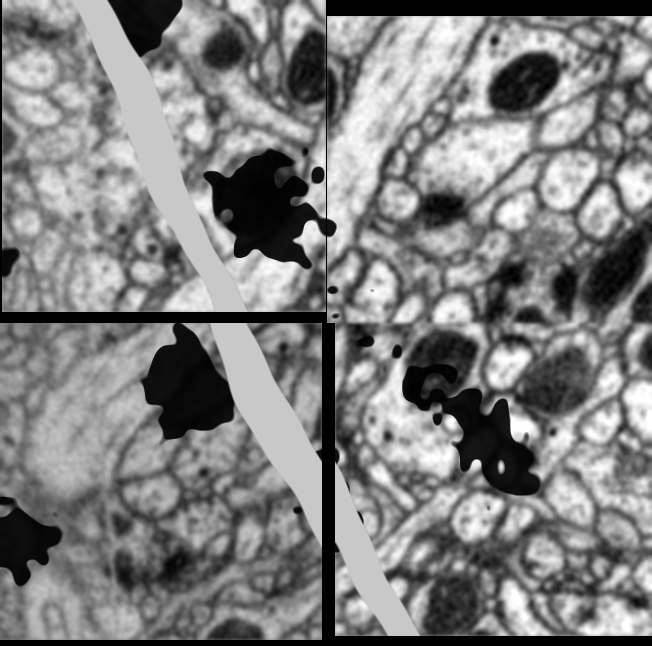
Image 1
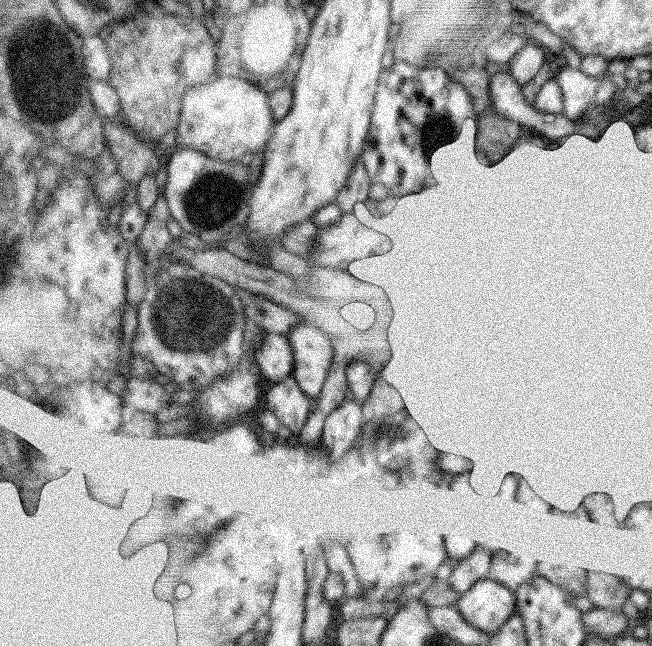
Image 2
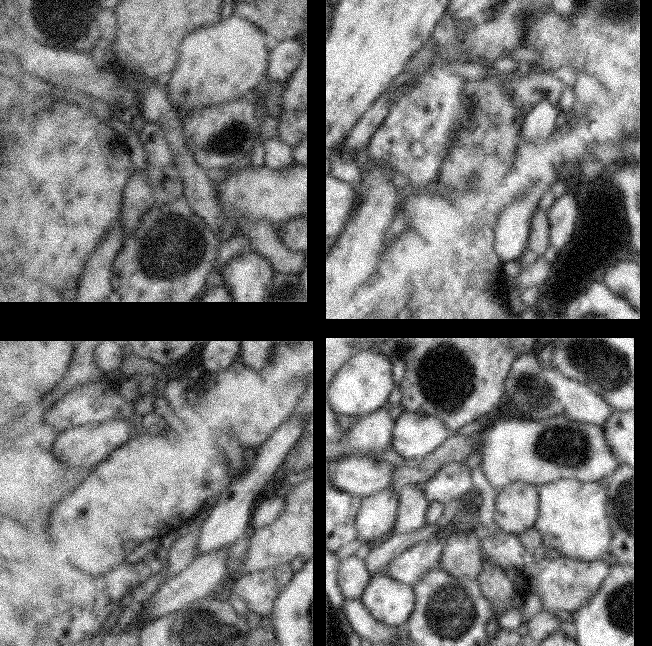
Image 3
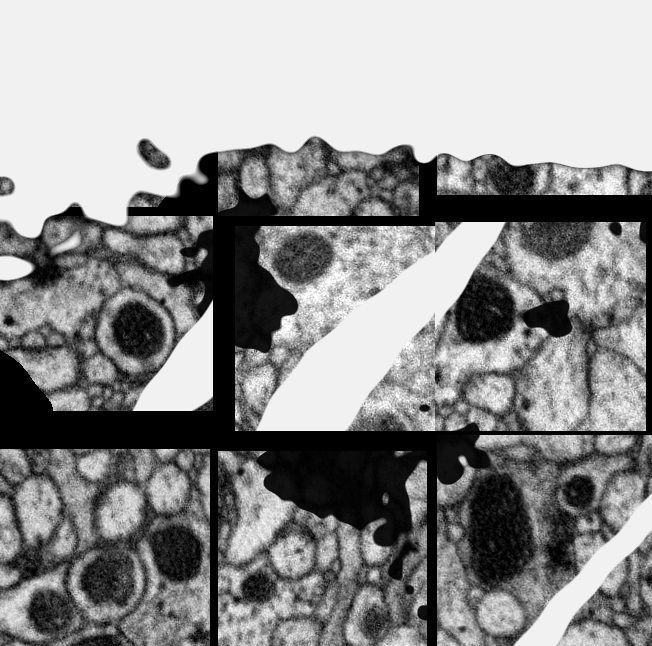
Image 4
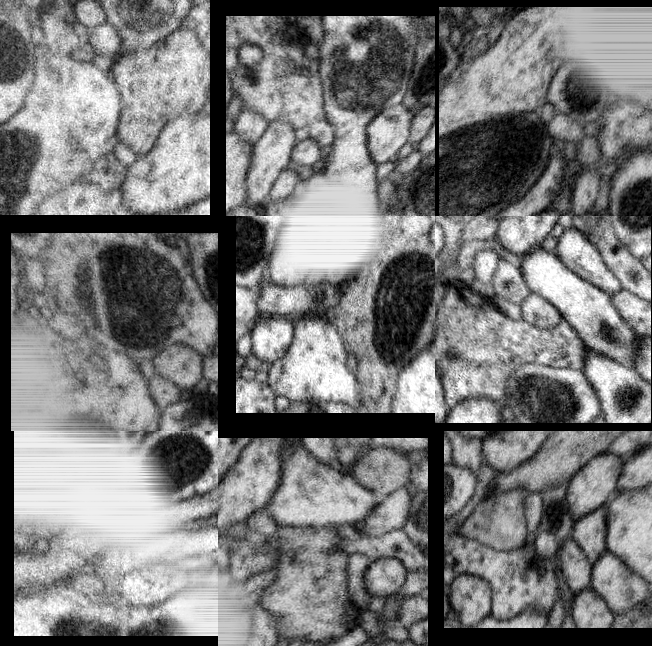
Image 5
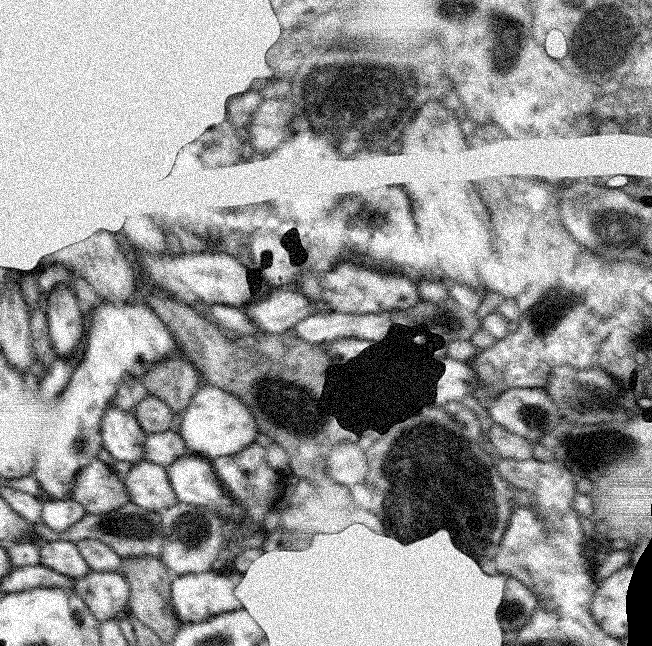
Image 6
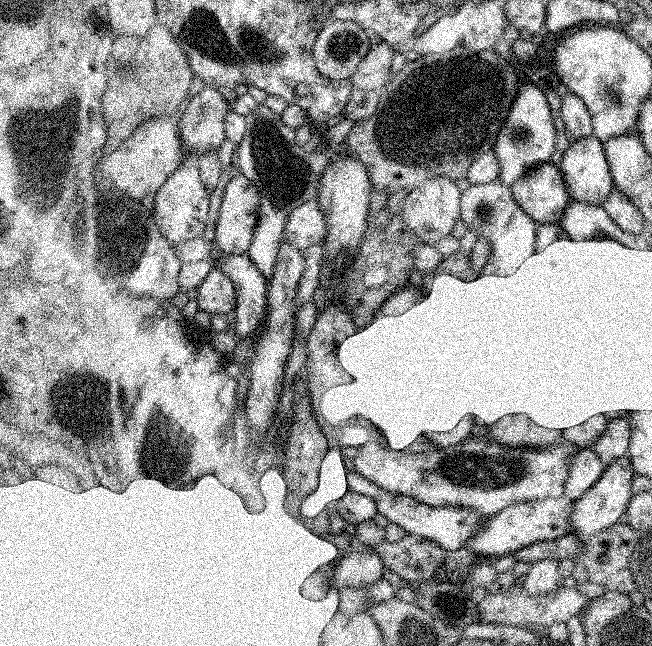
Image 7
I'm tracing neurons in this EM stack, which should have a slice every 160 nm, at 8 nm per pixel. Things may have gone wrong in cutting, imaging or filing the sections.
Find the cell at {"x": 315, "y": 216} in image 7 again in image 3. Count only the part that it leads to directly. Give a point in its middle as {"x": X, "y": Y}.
{"x": 302, "y": 234}

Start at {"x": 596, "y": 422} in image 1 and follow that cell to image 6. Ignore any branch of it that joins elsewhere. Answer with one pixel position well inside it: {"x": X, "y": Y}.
{"x": 99, "y": 557}

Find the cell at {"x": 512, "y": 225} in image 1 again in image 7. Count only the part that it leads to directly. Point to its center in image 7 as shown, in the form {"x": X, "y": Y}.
{"x": 433, "y": 211}

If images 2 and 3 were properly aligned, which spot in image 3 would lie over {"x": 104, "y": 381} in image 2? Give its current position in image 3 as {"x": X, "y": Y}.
{"x": 57, "y": 284}

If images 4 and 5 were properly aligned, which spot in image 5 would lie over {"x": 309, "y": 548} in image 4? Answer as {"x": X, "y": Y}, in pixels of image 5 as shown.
{"x": 455, "y": 594}

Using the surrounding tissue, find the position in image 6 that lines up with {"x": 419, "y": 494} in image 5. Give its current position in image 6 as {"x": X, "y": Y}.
{"x": 137, "y": 409}

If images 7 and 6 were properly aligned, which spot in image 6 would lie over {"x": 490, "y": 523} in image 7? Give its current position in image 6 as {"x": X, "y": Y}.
{"x": 22, "y": 457}

